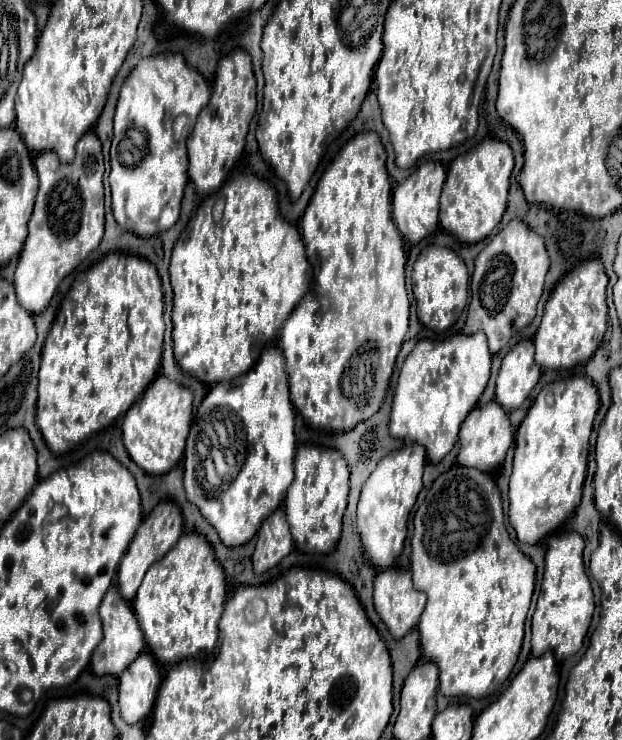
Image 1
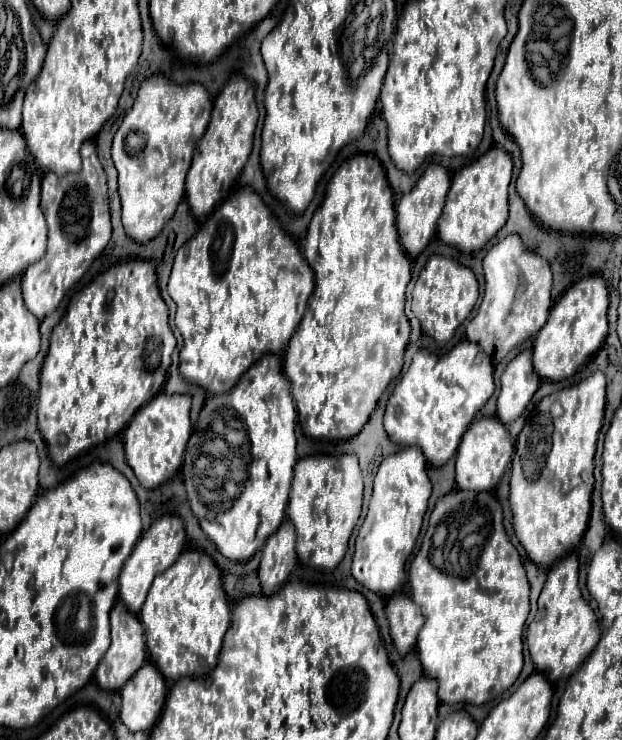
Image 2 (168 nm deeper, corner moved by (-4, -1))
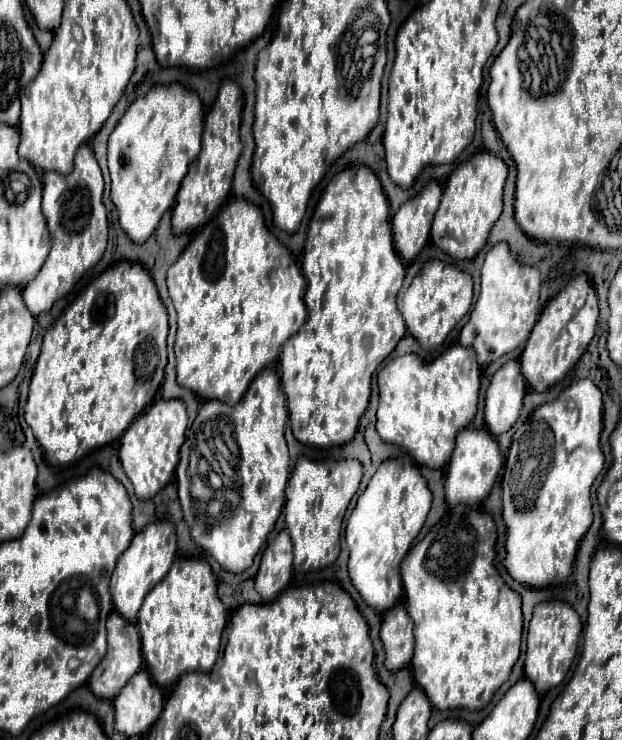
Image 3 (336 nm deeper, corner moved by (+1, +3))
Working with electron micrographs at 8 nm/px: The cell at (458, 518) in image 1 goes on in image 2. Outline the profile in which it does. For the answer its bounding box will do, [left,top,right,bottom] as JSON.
[409,491,529,705]

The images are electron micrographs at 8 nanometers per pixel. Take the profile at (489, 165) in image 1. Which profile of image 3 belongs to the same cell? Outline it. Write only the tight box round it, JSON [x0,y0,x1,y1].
[432,151,508,259]

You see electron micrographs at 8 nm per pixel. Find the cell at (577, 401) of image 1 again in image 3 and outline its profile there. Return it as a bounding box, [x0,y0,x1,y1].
[502,379,604,587]

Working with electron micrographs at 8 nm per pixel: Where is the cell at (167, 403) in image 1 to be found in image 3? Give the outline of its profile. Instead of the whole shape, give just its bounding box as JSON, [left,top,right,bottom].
[120,399,188,499]

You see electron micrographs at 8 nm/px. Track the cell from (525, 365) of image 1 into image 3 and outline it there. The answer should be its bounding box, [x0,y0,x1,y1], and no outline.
[484,359,526,437]

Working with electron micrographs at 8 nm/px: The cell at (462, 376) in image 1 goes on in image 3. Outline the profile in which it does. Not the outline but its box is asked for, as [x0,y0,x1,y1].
[376,345,480,469]

